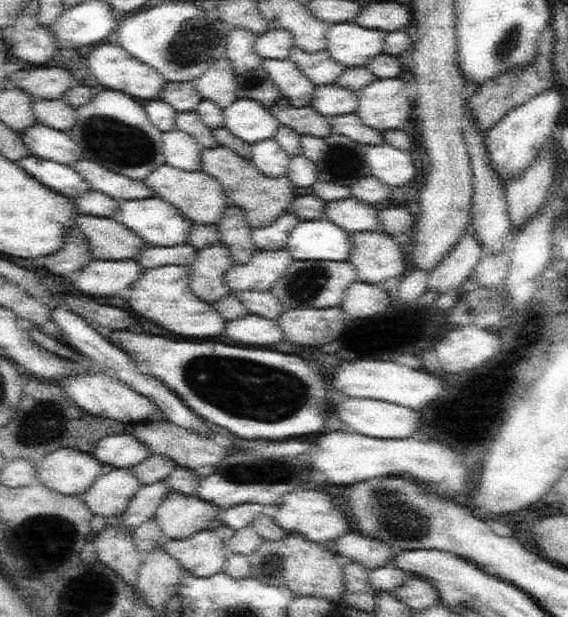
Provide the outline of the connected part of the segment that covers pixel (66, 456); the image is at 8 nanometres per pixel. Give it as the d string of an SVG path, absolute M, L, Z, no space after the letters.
M71 447L49 453L37 467L37 481L63 495L83 495L97 477L103 463L93 453Z

